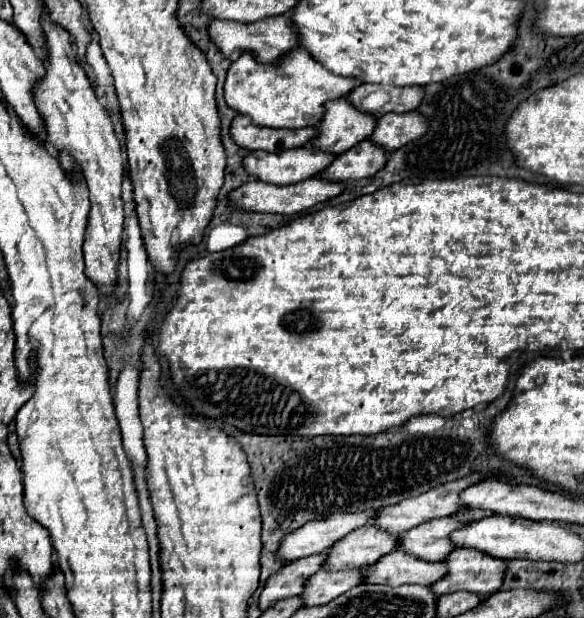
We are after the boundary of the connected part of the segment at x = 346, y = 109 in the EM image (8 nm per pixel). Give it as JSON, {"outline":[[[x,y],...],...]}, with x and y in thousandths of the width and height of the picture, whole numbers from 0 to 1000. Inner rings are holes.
{"outline":[[[594,157],[563,163],[557,180],[557,189],[546,199],[546,225],[533,231],[536,238],[553,238],[550,244],[563,248],[587,248],[608,231],[625,228],[628,222],[639,218],[642,202],[646,202],[646,186],[639,183],[622,183],[601,170]]]}

